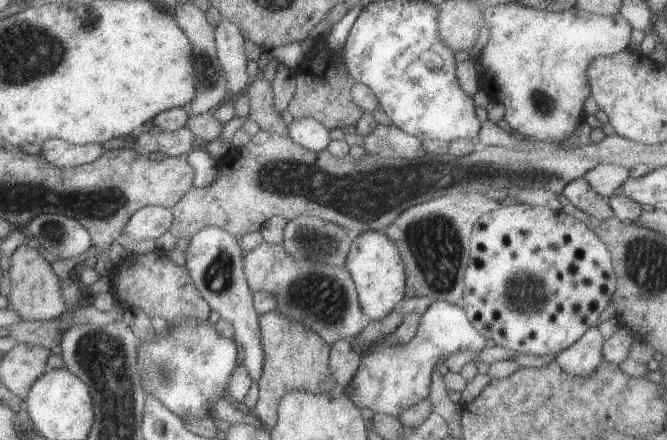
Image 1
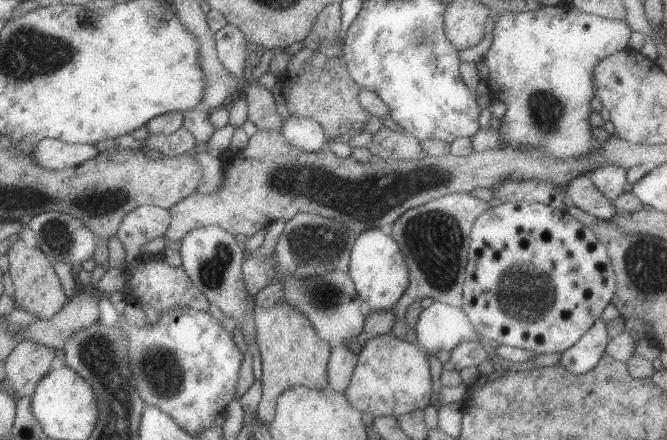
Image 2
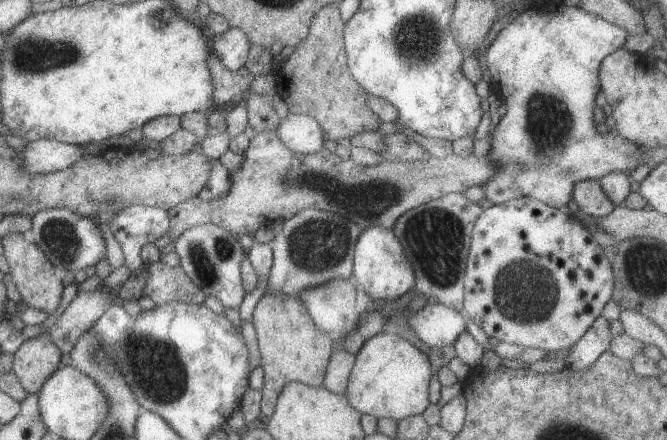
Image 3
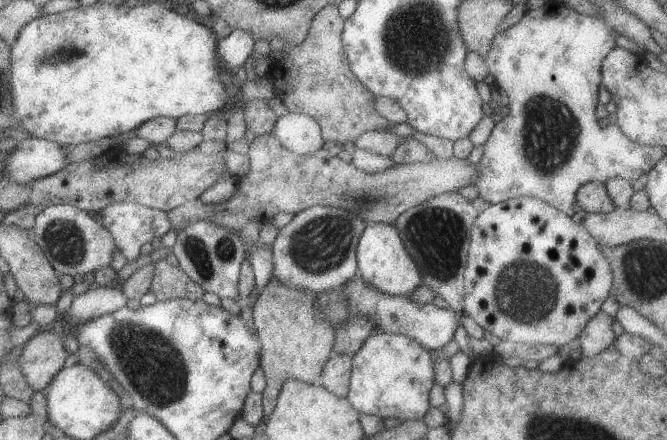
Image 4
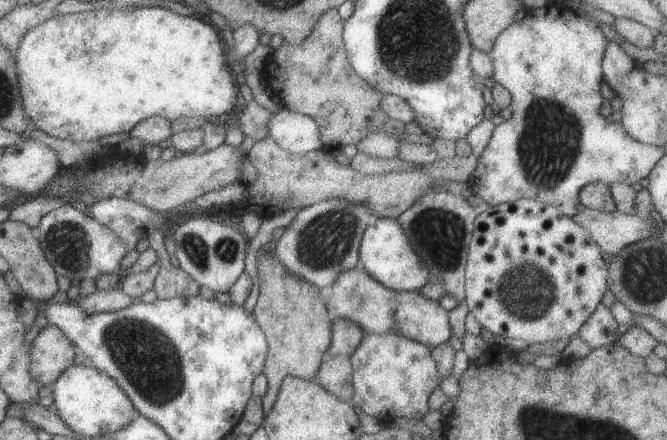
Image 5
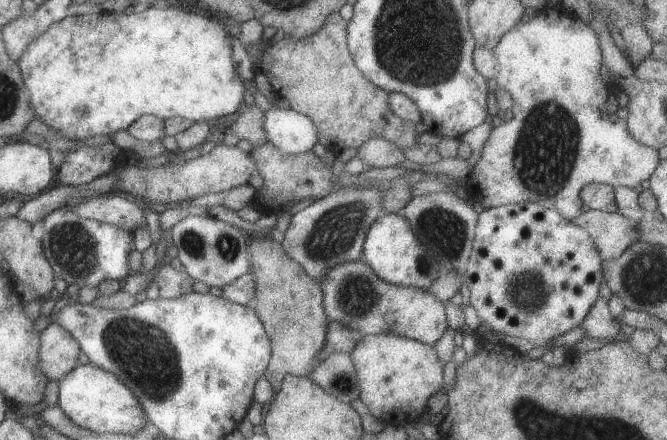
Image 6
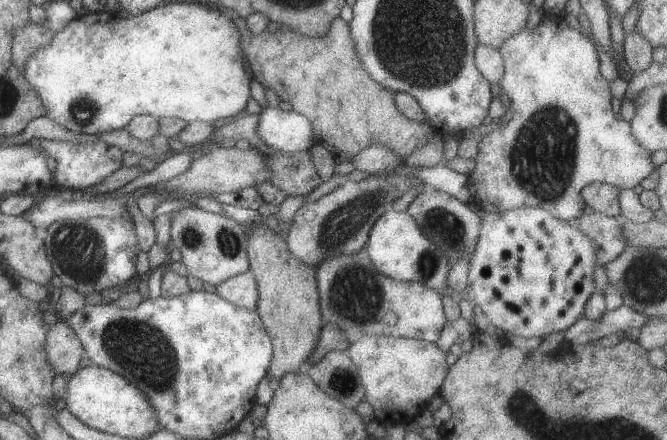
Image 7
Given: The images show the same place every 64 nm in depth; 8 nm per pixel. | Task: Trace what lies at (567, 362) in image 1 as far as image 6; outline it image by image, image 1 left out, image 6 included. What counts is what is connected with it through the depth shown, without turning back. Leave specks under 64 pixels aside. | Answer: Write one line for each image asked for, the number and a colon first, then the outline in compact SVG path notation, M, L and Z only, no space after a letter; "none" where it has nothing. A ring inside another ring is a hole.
2: M597 318L595 324L565 352L561 352L559 364L563 364L571 374L583 376L599 364L605 348L611 340L611 332L603 318Z
3: M597 316L595 322L585 330L585 334L571 346L571 352L565 360L565 366L583 372L587 370L603 352L611 348L613 336L609 334L611 322L603 316Z
4: M597 312L587 326L581 330L579 334L579 344L581 344L581 360L585 358L593 358L595 354L603 352L605 348L609 348L615 342L615 334L611 330L611 324L615 320L605 314L605 312Z
5: M597 304L597 308L589 314L589 318L581 324L577 336L587 342L591 350L597 350L605 344L613 344L619 340L617 334L617 320L613 318L611 310L605 304Z
6: M599 298L591 304L589 312L585 314L581 326L585 328L587 338L607 338L607 340L617 340L621 336L619 324L609 312L609 304L605 298Z

